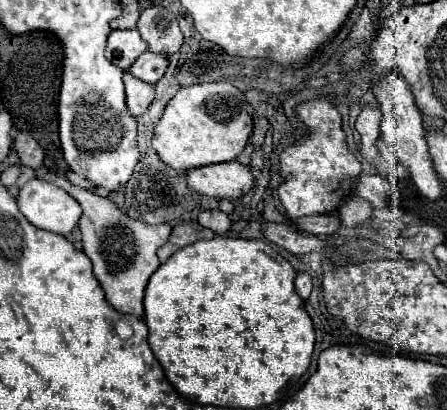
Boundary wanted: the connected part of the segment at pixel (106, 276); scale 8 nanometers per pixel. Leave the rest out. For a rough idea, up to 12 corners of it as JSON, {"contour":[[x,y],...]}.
{"contour":[[39,166],[35,178],[83,208],[83,252],[107,302],[143,316],[171,226],[133,220],[113,200]]}

